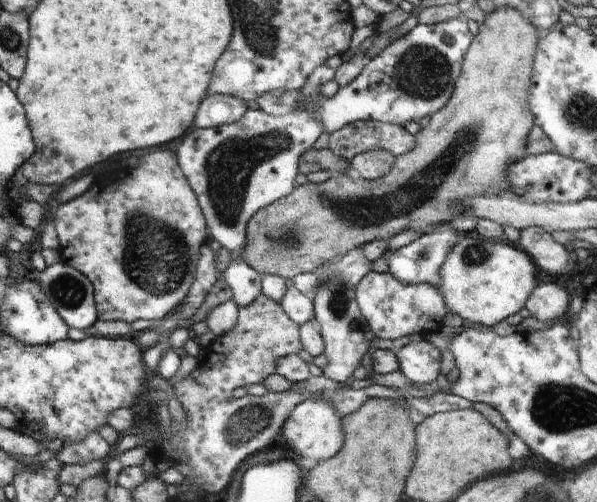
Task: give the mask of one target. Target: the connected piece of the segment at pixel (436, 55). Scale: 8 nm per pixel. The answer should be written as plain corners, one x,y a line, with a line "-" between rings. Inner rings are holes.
452,18
439,24
417,24
405,35
394,40
383,51
365,63
361,73
349,84
339,87
333,96
308,97
303,91
269,91
263,93
256,101
260,108
271,115
288,115
302,109
307,111
312,107
325,131
332,133
348,124
358,121
381,121
404,127
408,122
419,121
425,116
431,116
441,110
453,98
452,94
456,80
462,71
462,60
473,42
474,35
467,28
463,19

